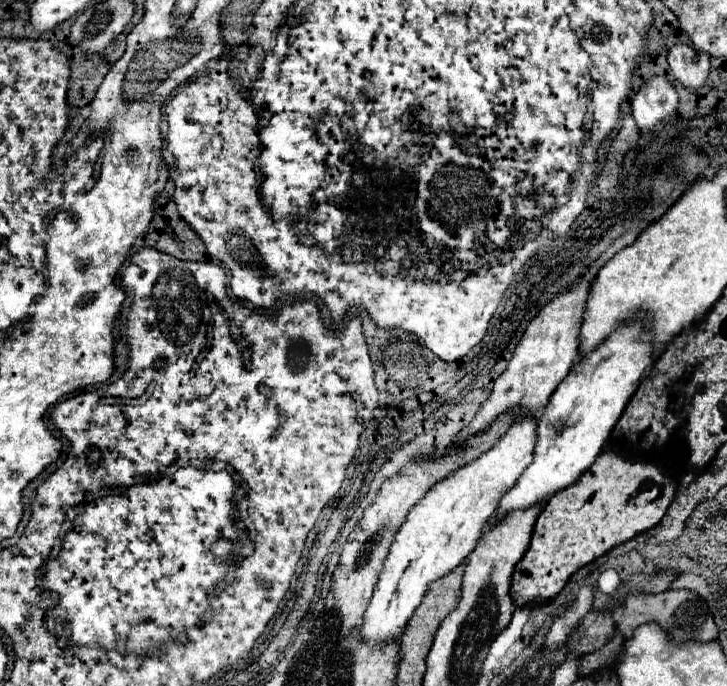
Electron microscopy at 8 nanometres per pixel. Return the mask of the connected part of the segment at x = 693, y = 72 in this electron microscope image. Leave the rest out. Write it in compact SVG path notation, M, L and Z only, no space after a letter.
M677 44L669 50L669 66L677 82L681 82L685 88L699 90L707 82L709 74L709 56L695 52L689 46Z

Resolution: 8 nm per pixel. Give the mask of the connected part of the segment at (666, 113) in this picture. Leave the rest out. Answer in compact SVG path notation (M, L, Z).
M663 76L651 78L631 98L631 110L633 110L631 114L641 132L649 132L657 124L667 122L677 112L677 106L679 106L679 96L673 84Z

